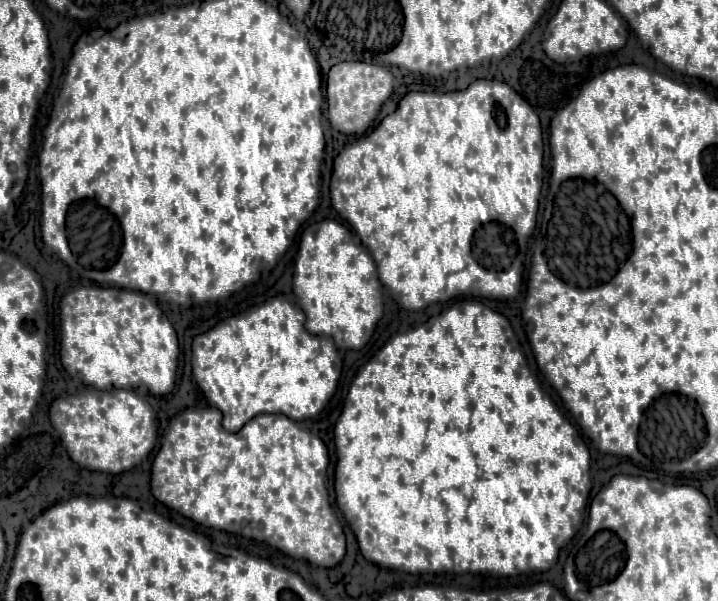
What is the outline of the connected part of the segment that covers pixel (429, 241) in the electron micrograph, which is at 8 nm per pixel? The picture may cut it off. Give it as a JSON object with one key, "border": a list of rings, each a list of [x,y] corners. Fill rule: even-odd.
{"border":[[[478,79],[470,83],[464,91],[452,93],[424,93],[424,91],[410,91],[400,101],[394,113],[384,117],[380,125],[376,125],[368,135],[362,135],[348,145],[334,157],[332,181],[330,181],[330,199],[332,207],[338,215],[358,233],[362,245],[370,251],[378,265],[380,281],[388,287],[390,295],[398,305],[408,311],[418,311],[428,307],[430,303],[450,301],[458,295],[470,297],[488,297],[488,299],[510,299],[520,293],[522,285],[522,263],[526,253],[526,241],[536,225],[538,213],[538,195],[542,187],[542,133],[540,133],[540,119],[534,109],[504,81],[488,81]]]}

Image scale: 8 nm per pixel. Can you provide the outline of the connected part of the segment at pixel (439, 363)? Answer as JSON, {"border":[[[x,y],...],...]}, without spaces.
{"border":[[[468,299],[468,301],[458,301],[454,303],[452,307],[444,309],[438,317],[434,317],[430,321],[430,325],[420,325],[409,329],[406,332],[399,332],[393,335],[374,359],[370,359],[364,367],[358,371],[358,377],[354,379],[352,387],[348,389],[348,395],[346,395],[346,401],[344,401],[344,409],[336,421],[336,427],[334,427],[334,441],[336,441],[336,455],[338,455],[338,461],[336,461],[336,481],[334,481],[334,491],[336,491],[336,505],[338,509],[344,513],[346,521],[350,523],[354,535],[356,535],[356,541],[358,541],[358,547],[362,551],[362,555],[372,561],[372,563],[378,563],[378,565],[384,565],[384,567],[390,567],[390,569],[400,569],[400,571],[406,571],[406,573],[444,573],[444,571],[450,571],[450,573],[482,573],[482,571],[488,571],[488,573],[494,573],[494,575],[516,575],[516,573],[524,573],[524,571],[546,571],[548,567],[552,567],[558,559],[558,551],[574,537],[574,533],[580,529],[582,525],[582,509],[586,505],[586,499],[590,495],[590,453],[586,444],[583,442],[579,433],[577,432],[561,413],[560,409],[554,405],[553,401],[545,394],[540,386],[535,374],[528,369],[528,363],[524,359],[524,353],[520,349],[520,343],[512,331],[512,325],[510,321],[496,313],[494,309],[486,307],[484,303],[476,301],[476,299]]]}

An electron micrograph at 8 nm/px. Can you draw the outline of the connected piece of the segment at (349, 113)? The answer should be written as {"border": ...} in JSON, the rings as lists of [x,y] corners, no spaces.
{"border":[[[342,61],[332,65],[326,77],[326,101],[328,101],[328,121],[340,133],[364,133],[374,121],[382,103],[392,93],[392,73],[386,67],[362,63],[362,61]]]}

